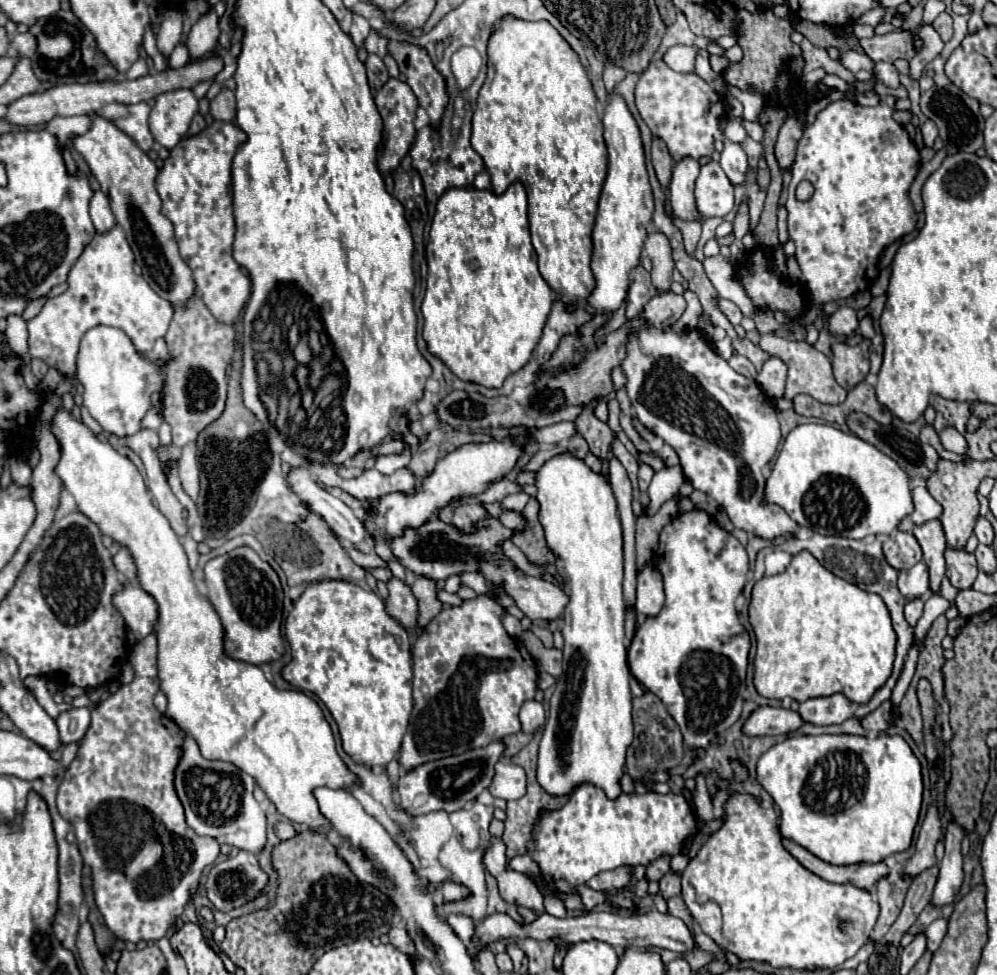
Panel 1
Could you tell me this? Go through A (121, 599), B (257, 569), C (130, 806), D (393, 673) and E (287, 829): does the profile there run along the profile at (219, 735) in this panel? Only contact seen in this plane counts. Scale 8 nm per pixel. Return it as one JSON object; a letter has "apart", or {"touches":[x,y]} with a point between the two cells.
{"A":{"touches":[153,599]},"B":{"touches":[224,634]},"C":{"touches":[157,658]},"D":{"touches":[300,690]},"E":{"touches":[290,820]}}

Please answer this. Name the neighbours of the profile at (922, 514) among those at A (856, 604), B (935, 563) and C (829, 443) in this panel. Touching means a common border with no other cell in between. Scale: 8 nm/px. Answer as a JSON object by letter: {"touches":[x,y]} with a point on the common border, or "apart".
{"A":"apart","B":{"touches":[925,521]},"C":{"touches":[913,506]}}

